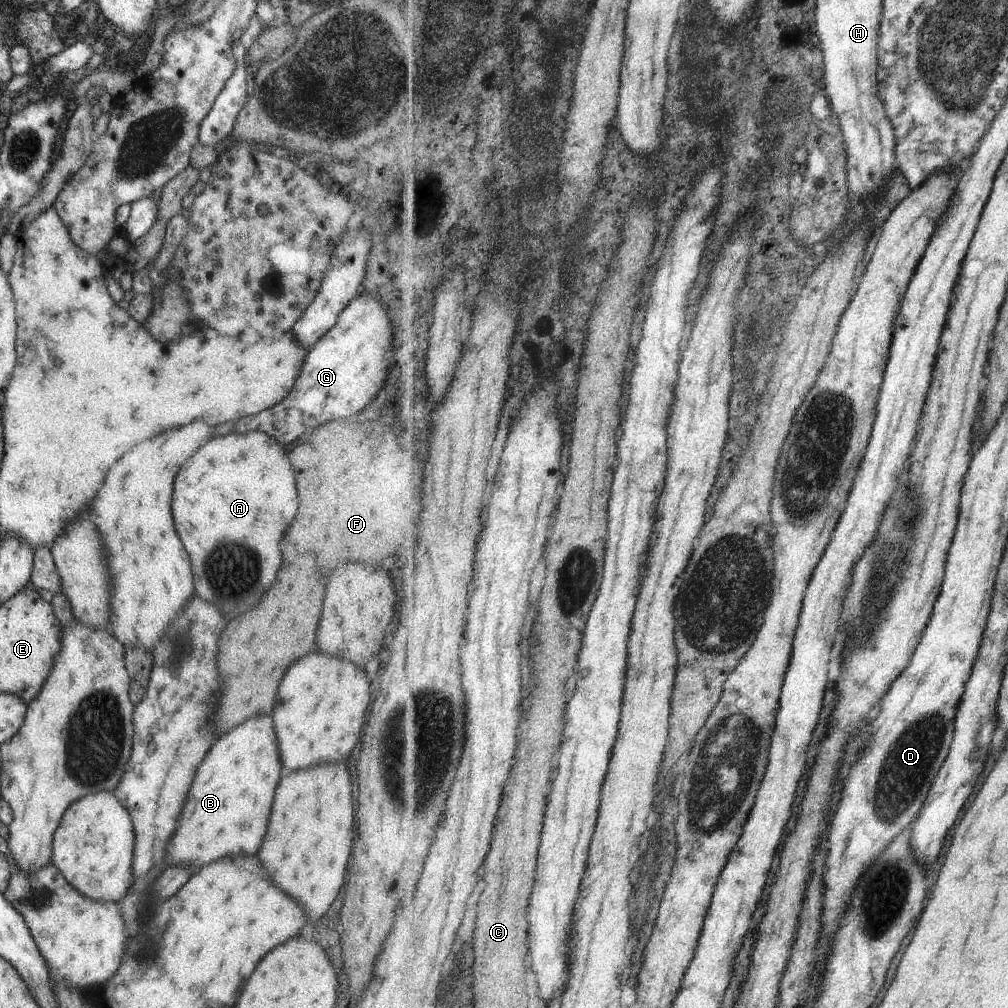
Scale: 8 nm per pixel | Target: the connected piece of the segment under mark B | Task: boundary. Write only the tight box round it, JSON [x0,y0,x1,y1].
[163,714,279,874]

